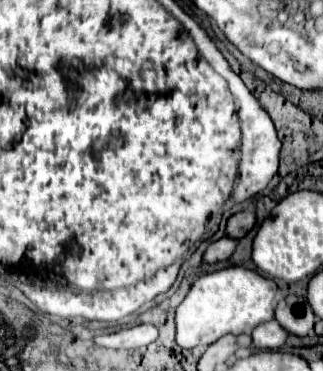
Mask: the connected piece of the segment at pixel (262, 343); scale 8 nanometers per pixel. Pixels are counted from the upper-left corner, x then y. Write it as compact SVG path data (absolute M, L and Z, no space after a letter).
M276 319L266 321L264 325L258 325L252 331L252 343L258 349L280 349L284 345L286 337L288 337L288 333L278 325Z

